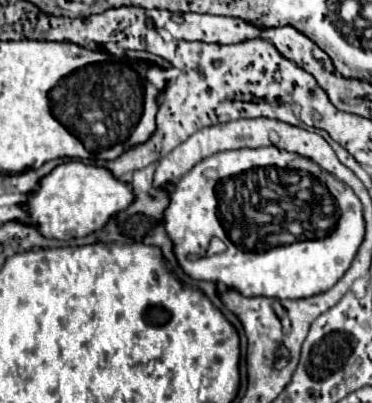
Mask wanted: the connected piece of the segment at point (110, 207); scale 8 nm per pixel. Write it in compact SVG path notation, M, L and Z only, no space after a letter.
M65 162L43 178L39 190L31 194L25 206L31 214L31 224L39 224L39 232L45 238L69 240L101 230L109 218L127 210L133 202L135 194L131 184L121 182L107 168L83 162Z

